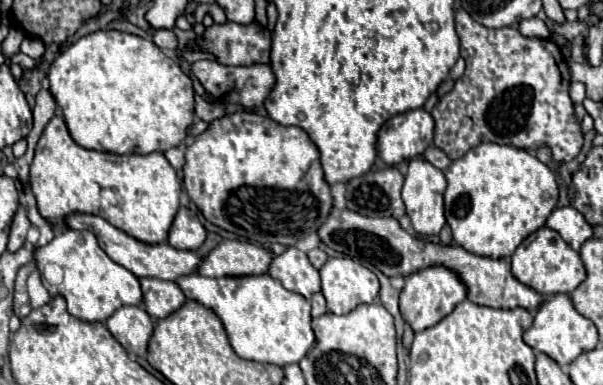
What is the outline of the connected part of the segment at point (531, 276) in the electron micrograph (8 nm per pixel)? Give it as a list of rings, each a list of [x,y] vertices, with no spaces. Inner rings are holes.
[[[543,226],[535,230],[513,254],[513,264],[511,264],[513,276],[537,290],[539,294],[553,296],[553,294],[571,294],[583,280],[585,280],[585,266],[581,262],[579,252],[575,252],[555,230]]]

